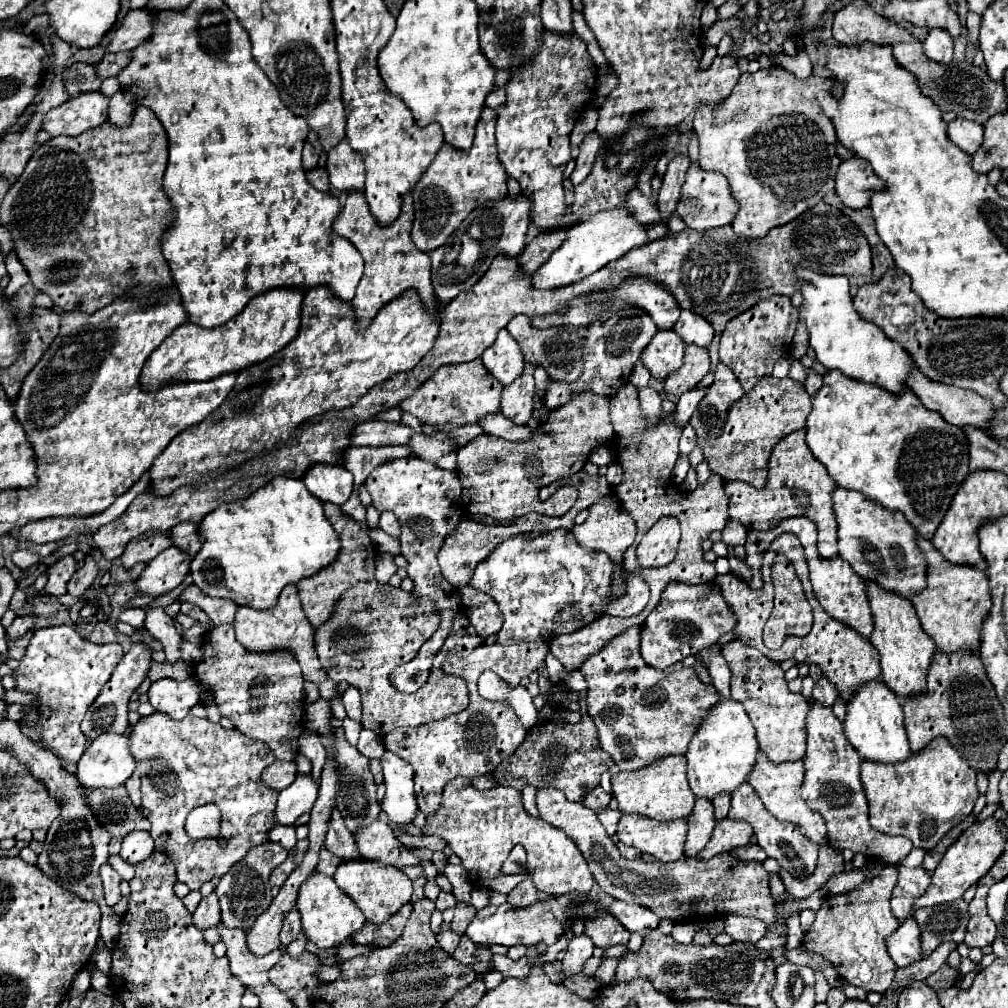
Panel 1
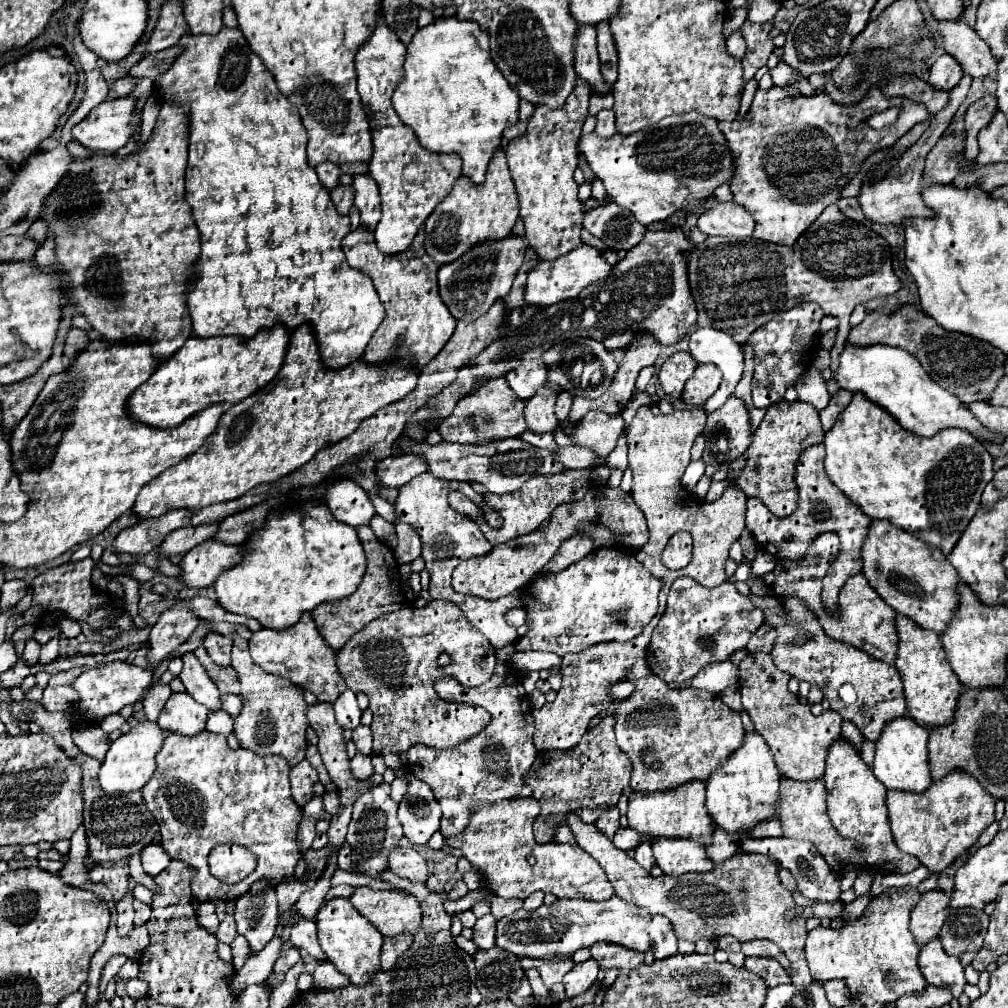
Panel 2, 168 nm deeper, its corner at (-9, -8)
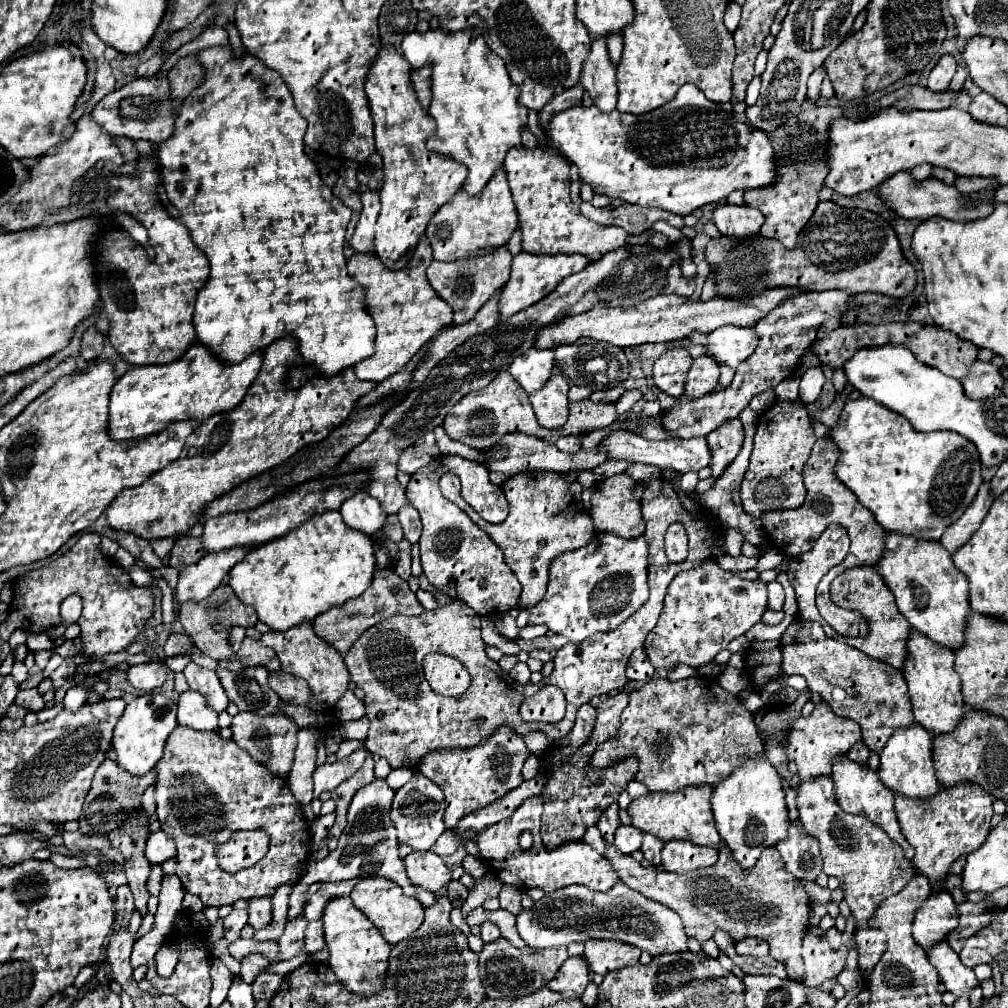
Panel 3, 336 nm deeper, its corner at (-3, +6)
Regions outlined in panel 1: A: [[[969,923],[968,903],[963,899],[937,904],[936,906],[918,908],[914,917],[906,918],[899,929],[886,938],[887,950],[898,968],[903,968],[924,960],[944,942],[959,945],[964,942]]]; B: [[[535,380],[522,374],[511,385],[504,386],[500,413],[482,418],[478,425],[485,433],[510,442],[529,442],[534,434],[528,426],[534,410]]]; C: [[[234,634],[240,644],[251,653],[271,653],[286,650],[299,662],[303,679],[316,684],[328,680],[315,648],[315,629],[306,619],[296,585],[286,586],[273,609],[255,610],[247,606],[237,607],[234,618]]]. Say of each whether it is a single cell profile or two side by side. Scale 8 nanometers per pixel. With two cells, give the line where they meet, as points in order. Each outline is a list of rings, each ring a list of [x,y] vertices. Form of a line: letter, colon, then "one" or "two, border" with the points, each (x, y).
A: two, border (914, 917), (913, 919), (920, 929), (921, 950), (924, 956)
B: two, border (499, 413), (502, 413), (519, 425), (527, 426)
C: one

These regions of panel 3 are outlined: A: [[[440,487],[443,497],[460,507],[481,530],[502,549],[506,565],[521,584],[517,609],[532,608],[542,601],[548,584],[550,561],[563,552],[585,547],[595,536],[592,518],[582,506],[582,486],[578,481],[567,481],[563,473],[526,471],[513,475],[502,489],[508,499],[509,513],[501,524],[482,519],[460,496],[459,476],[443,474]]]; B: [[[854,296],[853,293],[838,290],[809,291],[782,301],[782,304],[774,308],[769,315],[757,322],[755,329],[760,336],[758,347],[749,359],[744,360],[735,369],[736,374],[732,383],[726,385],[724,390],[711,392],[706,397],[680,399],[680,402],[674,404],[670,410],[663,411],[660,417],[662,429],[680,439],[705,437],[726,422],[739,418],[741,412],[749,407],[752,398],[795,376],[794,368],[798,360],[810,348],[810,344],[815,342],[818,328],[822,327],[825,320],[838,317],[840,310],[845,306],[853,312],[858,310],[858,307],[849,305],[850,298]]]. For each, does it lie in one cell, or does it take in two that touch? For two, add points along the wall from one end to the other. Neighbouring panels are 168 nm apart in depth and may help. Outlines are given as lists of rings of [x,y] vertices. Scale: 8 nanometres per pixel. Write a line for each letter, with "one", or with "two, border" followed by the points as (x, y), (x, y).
A: one
B: one

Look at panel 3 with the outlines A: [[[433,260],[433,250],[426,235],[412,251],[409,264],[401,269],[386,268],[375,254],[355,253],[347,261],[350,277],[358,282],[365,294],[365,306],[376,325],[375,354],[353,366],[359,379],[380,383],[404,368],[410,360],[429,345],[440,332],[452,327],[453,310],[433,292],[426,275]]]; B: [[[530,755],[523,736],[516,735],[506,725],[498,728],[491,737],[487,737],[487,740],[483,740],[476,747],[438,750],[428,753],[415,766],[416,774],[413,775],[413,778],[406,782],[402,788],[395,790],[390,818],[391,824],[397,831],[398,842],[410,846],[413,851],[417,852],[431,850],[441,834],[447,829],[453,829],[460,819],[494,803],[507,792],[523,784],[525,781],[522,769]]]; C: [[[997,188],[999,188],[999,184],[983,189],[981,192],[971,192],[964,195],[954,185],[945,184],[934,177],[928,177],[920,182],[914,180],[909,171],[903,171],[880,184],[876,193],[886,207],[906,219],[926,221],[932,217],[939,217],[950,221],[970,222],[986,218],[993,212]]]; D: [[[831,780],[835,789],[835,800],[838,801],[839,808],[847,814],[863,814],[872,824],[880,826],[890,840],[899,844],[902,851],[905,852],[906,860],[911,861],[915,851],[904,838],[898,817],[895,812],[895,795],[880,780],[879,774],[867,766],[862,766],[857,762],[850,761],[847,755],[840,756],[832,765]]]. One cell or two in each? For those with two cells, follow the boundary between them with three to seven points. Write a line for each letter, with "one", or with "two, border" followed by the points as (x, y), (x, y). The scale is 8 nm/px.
A: one
B: two, border (416, 774), (425, 775), (441, 790), (445, 804), (442, 819), (443, 824), (447, 828)
C: one
D: one

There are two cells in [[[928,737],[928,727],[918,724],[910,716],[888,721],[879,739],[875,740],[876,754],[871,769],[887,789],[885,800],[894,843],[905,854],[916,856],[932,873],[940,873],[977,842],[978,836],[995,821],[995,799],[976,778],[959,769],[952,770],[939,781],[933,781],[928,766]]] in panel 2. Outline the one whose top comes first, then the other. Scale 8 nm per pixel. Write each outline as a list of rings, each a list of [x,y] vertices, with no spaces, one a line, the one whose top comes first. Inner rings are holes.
[[[910,716],[888,721],[875,740],[876,754],[872,764],[872,773],[884,784],[885,789],[900,790],[909,793],[924,793],[933,779],[928,766],[928,727],[918,724]]]
[[[959,769],[952,770],[939,781],[932,781],[924,793],[887,789],[885,800],[894,843],[905,854],[916,856],[921,864],[932,870],[932,873],[946,870],[948,865],[977,842],[978,836],[995,821],[994,797],[977,782],[976,778]]]

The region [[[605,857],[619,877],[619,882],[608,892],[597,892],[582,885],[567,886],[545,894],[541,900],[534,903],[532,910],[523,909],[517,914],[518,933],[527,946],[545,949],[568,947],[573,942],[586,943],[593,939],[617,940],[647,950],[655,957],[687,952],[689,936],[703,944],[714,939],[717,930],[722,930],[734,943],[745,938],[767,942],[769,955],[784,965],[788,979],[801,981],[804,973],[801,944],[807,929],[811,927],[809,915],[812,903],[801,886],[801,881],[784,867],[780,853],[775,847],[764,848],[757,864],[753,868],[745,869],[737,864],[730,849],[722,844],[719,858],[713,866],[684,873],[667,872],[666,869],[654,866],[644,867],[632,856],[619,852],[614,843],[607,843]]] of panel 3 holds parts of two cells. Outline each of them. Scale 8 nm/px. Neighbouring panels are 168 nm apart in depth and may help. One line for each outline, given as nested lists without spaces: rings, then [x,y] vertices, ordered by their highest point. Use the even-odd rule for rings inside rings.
[[[607,843],[609,864],[614,867],[619,881],[637,890],[650,900],[660,902],[678,913],[685,934],[698,943],[714,939],[717,930],[726,932],[734,943],[745,938],[767,942],[769,955],[784,965],[788,979],[801,981],[804,973],[801,944],[809,921],[811,900],[795,876],[784,867],[780,853],[775,847],[764,848],[753,868],[741,868],[726,845],[721,845],[719,858],[713,866],[690,872],[667,872],[654,866],[644,867],[632,856],[625,856]]]
[[[621,881],[608,892],[573,885],[545,894],[534,903],[532,910],[523,909],[517,914],[517,929],[526,945],[536,949],[568,947],[573,942],[586,943],[598,939],[631,944],[647,950],[653,957],[689,951],[689,936],[685,934],[678,913],[632,890]]]

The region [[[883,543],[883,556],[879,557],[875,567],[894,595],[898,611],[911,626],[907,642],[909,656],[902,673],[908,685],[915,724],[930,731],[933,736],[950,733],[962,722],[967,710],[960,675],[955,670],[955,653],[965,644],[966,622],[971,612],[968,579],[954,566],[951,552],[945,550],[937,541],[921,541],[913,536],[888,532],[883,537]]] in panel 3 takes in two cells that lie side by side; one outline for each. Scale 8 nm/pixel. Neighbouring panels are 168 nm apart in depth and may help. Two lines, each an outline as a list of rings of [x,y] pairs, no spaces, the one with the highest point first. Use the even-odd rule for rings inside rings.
[[[895,532],[886,533],[883,543],[883,556],[875,567],[894,595],[898,611],[910,623],[911,629],[956,653],[965,644],[971,607],[968,579],[954,566],[951,552],[937,541],[916,540]]]
[[[911,629],[907,642],[907,652],[909,656],[902,673],[908,685],[915,724],[930,731],[933,736],[952,732],[962,722],[967,710],[960,675],[955,670],[955,653],[914,629]]]

